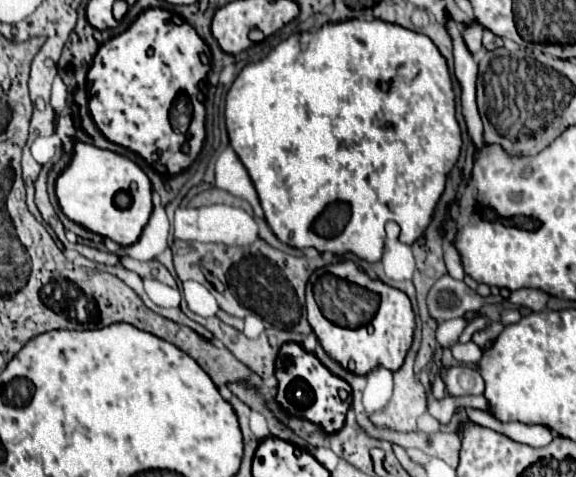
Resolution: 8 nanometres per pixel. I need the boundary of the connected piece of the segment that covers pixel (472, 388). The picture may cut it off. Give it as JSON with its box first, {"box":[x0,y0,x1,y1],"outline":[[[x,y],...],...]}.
{"box":[442,367,484,395],"outline":[[[452,367],[442,369],[442,377],[446,383],[446,393],[450,395],[482,395],[484,393],[484,379],[472,367]]]}

